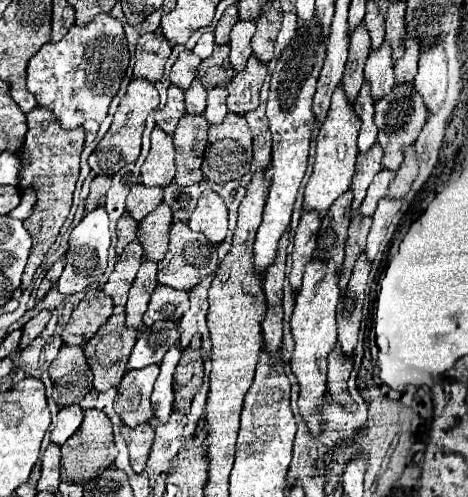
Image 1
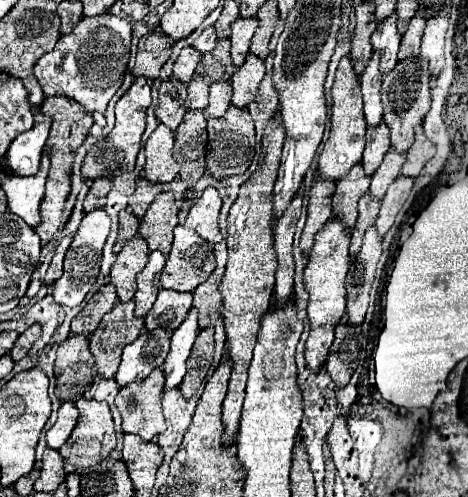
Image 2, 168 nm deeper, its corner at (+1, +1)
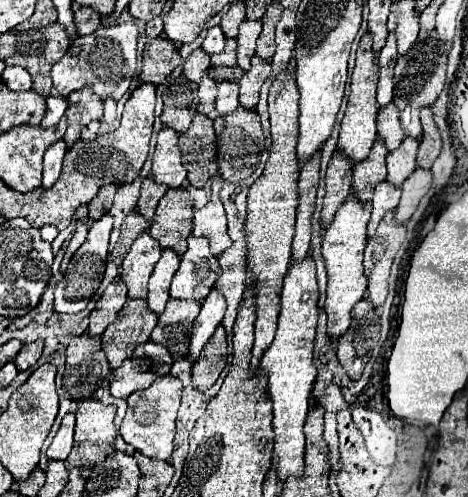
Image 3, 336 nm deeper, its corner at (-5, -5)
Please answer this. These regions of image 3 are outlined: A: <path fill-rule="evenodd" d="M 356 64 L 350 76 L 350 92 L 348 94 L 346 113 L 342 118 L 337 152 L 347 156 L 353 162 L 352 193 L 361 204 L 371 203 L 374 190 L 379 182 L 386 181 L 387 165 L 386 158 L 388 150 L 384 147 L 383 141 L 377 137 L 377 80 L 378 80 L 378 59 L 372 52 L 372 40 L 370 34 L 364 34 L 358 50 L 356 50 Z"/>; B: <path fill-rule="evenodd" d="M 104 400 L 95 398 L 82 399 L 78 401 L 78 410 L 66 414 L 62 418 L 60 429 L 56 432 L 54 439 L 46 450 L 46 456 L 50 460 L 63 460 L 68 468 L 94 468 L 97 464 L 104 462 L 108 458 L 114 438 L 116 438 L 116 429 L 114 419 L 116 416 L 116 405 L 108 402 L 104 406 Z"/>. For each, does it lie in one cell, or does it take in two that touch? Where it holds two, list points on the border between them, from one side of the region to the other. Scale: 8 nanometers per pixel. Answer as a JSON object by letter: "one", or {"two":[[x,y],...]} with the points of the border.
{"A":{"two":[[378,138],[371,145],[367,155],[353,163]]},"B":{"two":[[74,413],[72,446],[65,461]]}}

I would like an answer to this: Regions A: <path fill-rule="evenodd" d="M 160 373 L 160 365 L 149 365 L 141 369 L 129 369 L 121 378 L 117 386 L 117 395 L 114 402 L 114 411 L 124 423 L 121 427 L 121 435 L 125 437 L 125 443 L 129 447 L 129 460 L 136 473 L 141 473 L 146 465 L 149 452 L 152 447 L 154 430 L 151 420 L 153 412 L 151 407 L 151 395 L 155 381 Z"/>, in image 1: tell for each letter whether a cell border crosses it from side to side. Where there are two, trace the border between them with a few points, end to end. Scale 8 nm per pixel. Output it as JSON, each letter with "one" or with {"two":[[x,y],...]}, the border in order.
{"A":{"two":[[150,422],[142,422],[131,427],[123,424]]}}

